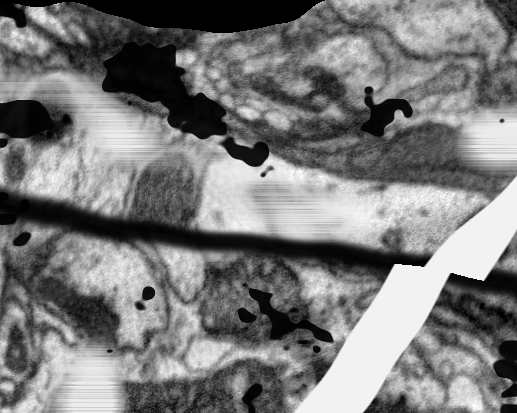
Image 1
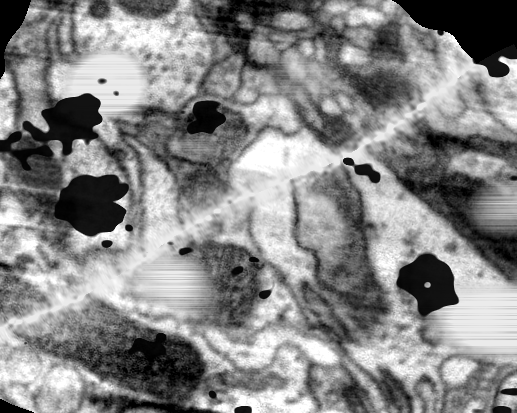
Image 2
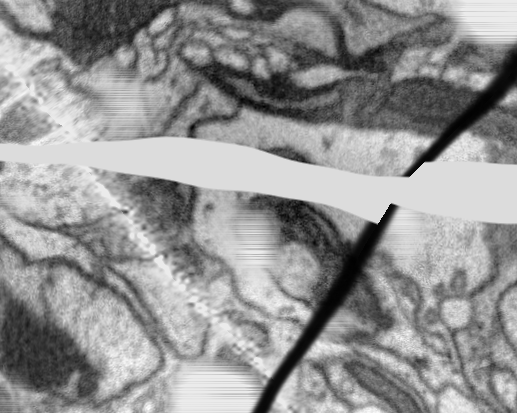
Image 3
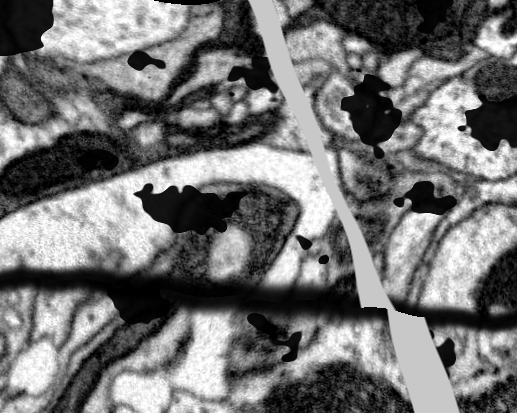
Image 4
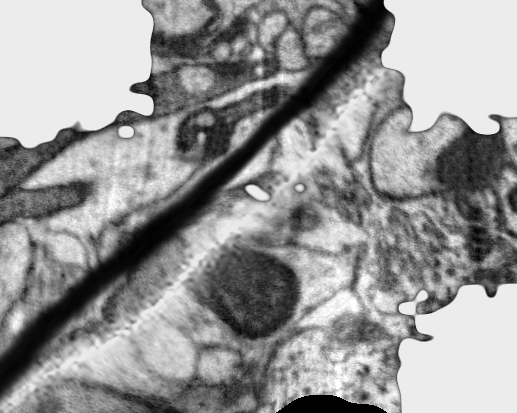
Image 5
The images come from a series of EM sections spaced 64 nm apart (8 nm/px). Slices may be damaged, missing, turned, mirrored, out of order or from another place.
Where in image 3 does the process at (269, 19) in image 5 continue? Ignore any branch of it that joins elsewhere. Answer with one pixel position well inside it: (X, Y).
(230, 58)

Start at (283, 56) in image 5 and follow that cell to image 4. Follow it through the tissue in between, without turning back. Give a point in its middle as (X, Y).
(290, 132)

